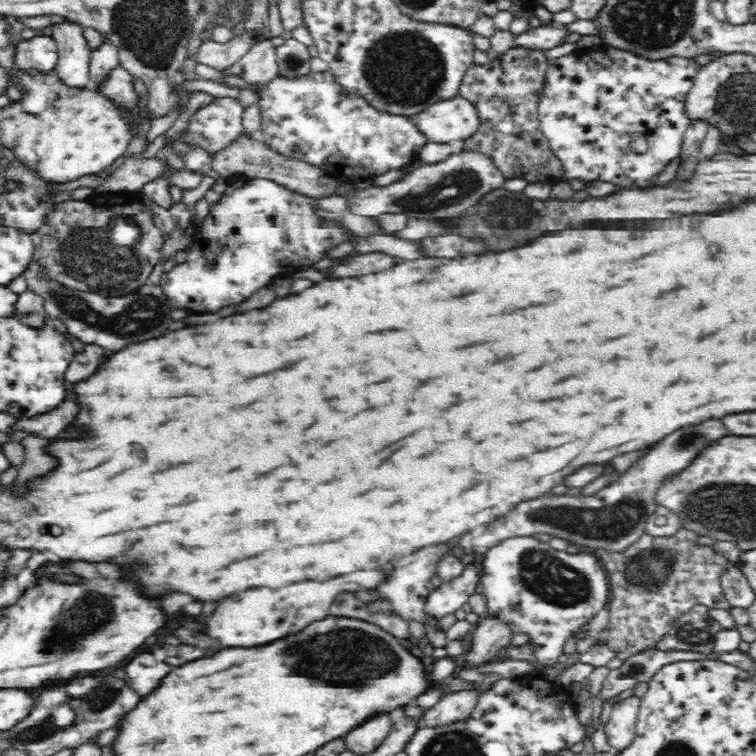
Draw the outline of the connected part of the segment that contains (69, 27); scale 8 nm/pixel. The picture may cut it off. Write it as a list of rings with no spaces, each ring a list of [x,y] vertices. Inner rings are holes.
[[[66,19],[54,22],[50,26],[50,32],[57,44],[58,58],[55,69],[62,81],[74,87],[90,86],[90,49],[83,35],[83,26]]]

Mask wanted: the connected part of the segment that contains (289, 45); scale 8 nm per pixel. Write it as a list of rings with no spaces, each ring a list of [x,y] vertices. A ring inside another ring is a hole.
[[[295,38],[285,40],[275,48],[279,76],[303,75],[311,71],[311,56],[308,47]]]

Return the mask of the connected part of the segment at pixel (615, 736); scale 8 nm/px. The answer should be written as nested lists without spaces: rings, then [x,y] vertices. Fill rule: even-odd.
[[[630,696],[630,698],[617,701],[612,706],[612,712],[604,725],[604,730],[613,751],[622,752],[634,740],[640,705],[641,699],[638,696]]]

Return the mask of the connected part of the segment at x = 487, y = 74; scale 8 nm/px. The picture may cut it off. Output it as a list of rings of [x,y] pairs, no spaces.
[[[514,46],[484,64],[472,62],[462,75],[459,95],[475,106],[479,118],[478,130],[470,138],[463,140],[462,150],[466,153],[480,153],[488,156],[506,179],[521,178],[527,180],[528,183],[535,183],[552,182],[561,178],[562,165],[554,152],[549,149],[549,143],[541,132],[537,111],[539,94],[542,92],[544,82],[543,74],[546,72],[547,64],[545,51],[526,50]]]

